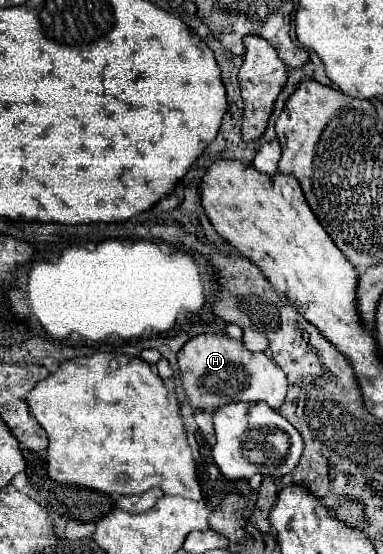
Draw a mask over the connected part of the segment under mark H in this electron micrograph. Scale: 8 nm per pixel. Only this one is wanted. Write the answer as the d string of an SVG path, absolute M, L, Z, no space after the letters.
M201 334L191 338L177 352L179 376L189 404L195 410L211 410L229 402L267 402L277 410L287 394L287 378L283 370L267 356L249 352L241 340L219 334Z

